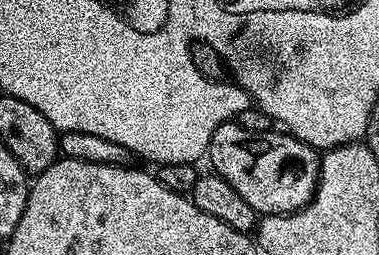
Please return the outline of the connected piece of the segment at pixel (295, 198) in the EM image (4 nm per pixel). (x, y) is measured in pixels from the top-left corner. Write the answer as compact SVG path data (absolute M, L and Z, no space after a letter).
M237 121L222 123L212 133L209 160L214 165L213 173L228 180L259 216L294 214L310 202L318 186L319 151L293 134L274 128L268 132L248 132Z

